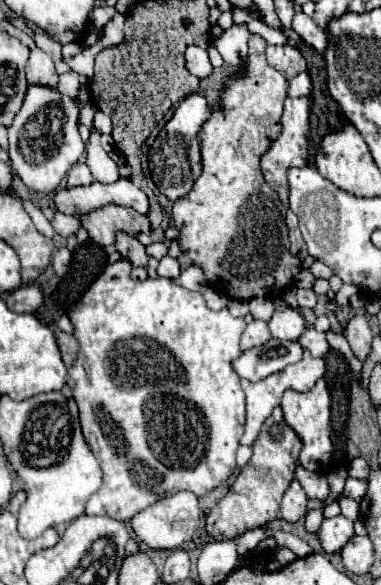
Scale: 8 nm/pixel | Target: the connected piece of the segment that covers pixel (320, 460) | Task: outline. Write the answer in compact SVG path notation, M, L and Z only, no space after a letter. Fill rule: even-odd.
M317 380L317 384L307 392L287 390L283 394L281 408L283 408L283 420L303 442L303 448L299 454L299 464L311 472L325 470L331 462L331 452L333 452L333 444L331 444L331 396L329 396L325 380Z

